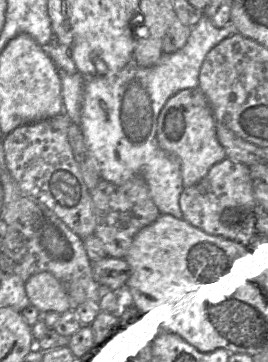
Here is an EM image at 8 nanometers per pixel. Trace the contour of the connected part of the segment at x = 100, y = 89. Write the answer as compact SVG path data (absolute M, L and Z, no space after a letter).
M203 16L191 28L183 48L175 53L163 53L151 67L141 67L131 61L113 76L96 77L85 83L79 72L67 74L59 71L63 110L71 122L80 126L101 179L119 185L134 175L141 175L160 213L183 219L179 204L184 190L181 168L159 147L158 116L166 101L177 92L199 87L199 74L207 54L221 41L237 33L233 24L217 28L208 17Z

